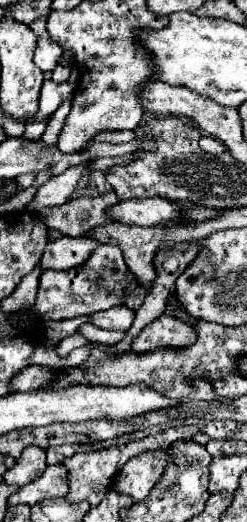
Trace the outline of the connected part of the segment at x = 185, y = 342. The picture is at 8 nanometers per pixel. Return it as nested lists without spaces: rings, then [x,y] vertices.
[[[162,314],[132,340],[134,352],[150,352],[156,348],[182,348],[190,346],[196,340],[196,332],[192,326],[174,320],[174,316]]]

